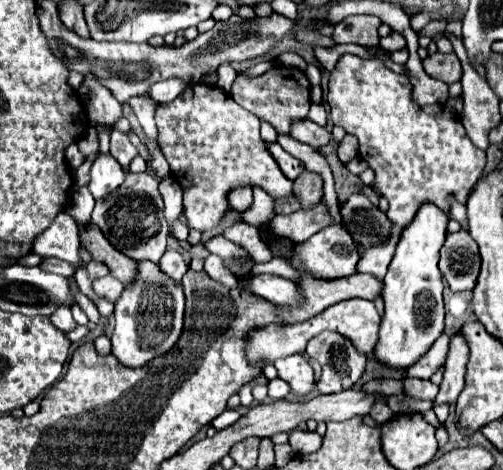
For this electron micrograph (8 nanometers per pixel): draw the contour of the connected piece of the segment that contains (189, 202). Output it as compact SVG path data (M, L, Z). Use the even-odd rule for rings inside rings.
M189 82L169 104L159 104L157 142L171 166L171 176L183 188L183 214L193 230L211 230L231 210L229 194L239 186L259 186L271 198L291 196L293 182L287 180L259 134L259 120L245 112L229 94L217 86Z

